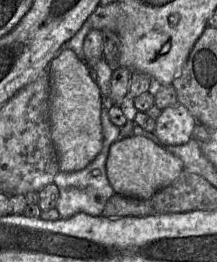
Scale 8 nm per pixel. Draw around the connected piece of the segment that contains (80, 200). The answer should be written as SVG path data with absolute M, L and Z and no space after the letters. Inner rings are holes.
M102 96L101 126L103 134L103 146L100 153L84 169L74 172L59 171L53 181L59 189L57 210L62 219L68 219L77 213L85 213L91 216L100 216L107 201L115 194L106 174L106 162L111 145L120 138L120 128L114 125L108 115L108 109L112 103Z

